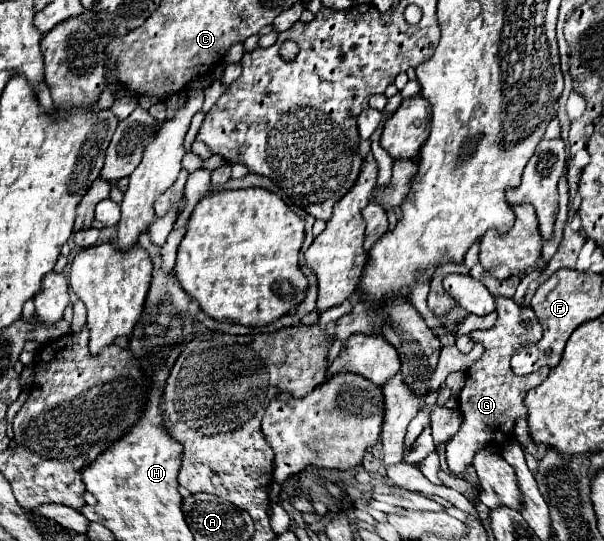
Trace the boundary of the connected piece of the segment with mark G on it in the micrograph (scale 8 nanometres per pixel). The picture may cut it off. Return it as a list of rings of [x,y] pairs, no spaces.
[[[496,297],[496,313],[498,313],[498,321],[494,323],[492,329],[470,333],[470,339],[474,343],[484,345],[484,353],[478,361],[472,363],[472,367],[466,373],[466,385],[458,397],[464,423],[460,431],[446,445],[446,463],[454,475],[462,475],[466,465],[472,463],[474,453],[484,445],[492,445],[492,443],[496,445],[512,439],[516,419],[528,415],[528,409],[524,405],[526,393],[532,387],[538,387],[550,373],[548,367],[542,367],[526,377],[518,377],[510,367],[510,359],[520,345],[536,343],[542,337],[542,327],[538,325],[534,311],[530,307],[514,303],[514,299]]]

